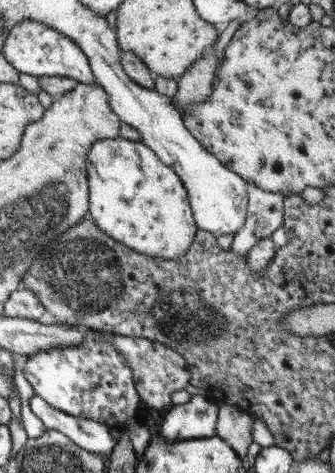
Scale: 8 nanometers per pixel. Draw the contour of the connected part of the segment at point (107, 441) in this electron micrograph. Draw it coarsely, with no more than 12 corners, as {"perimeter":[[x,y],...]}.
{"perimeter":[[31,396],[32,414],[83,450],[106,457],[119,429],[76,418]]}

